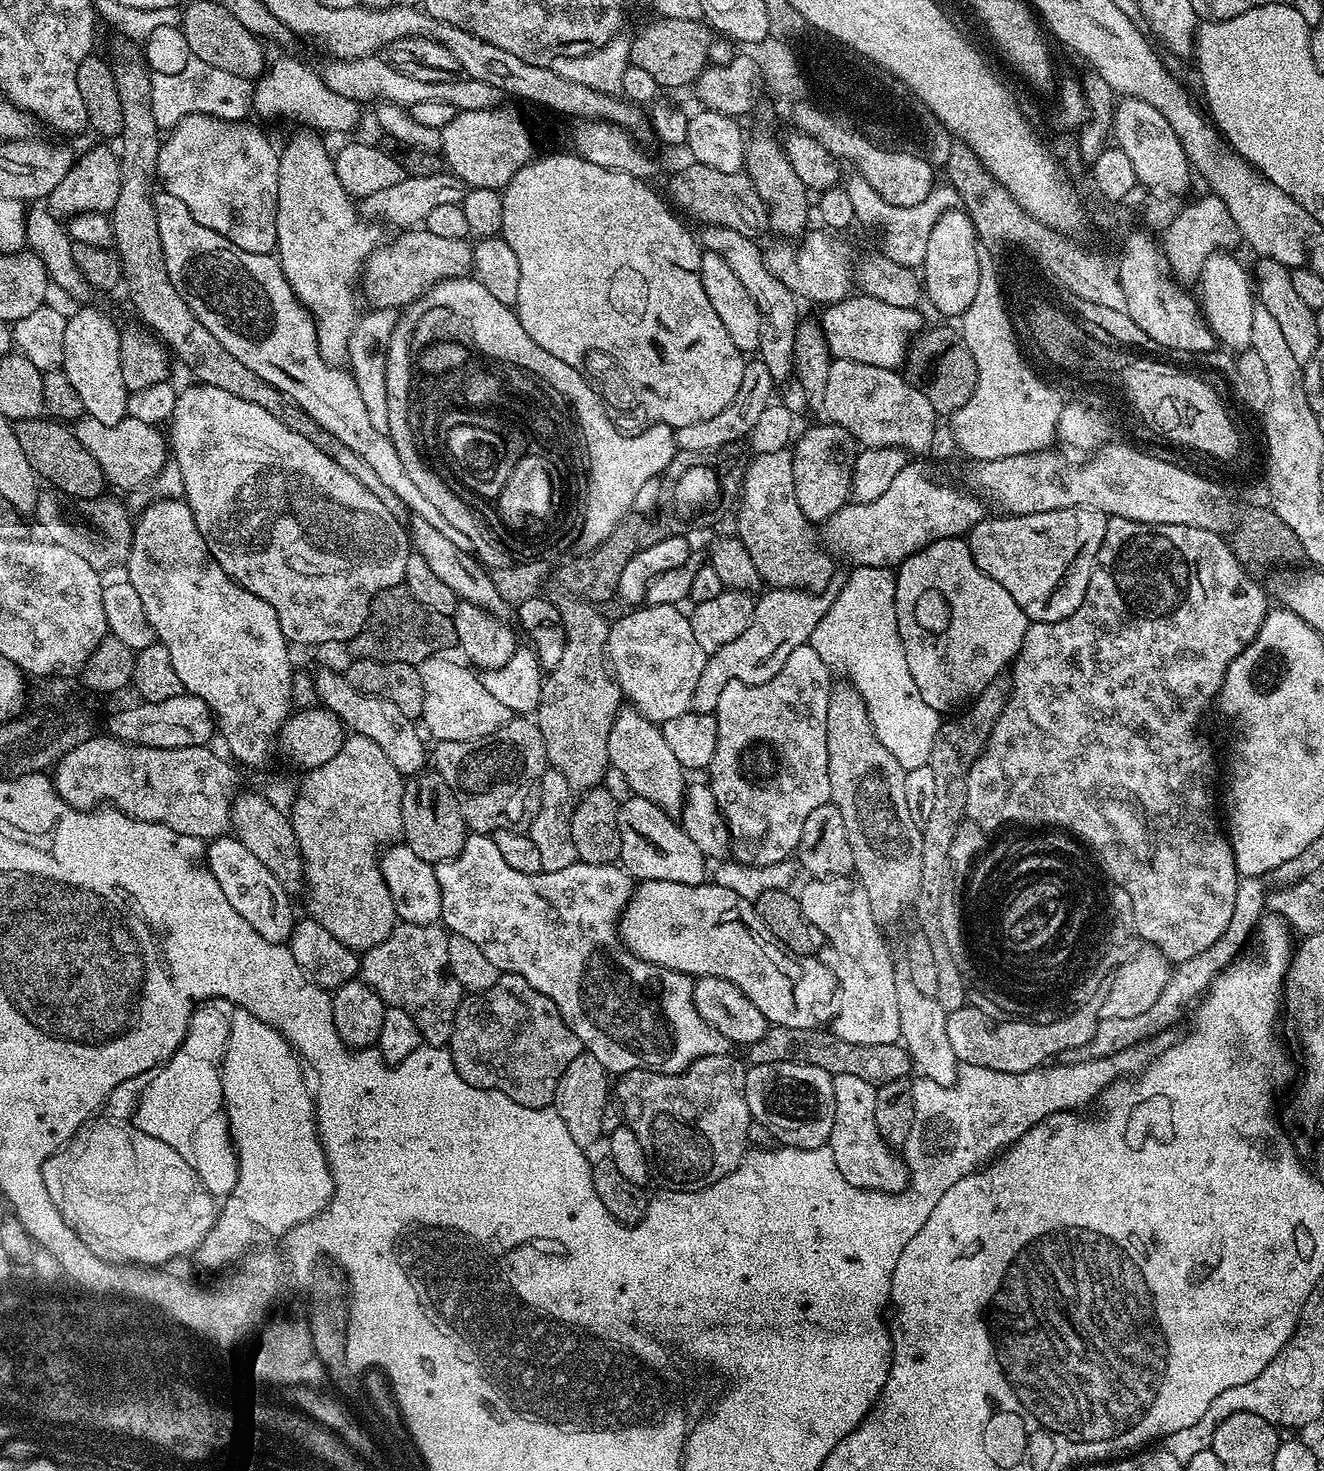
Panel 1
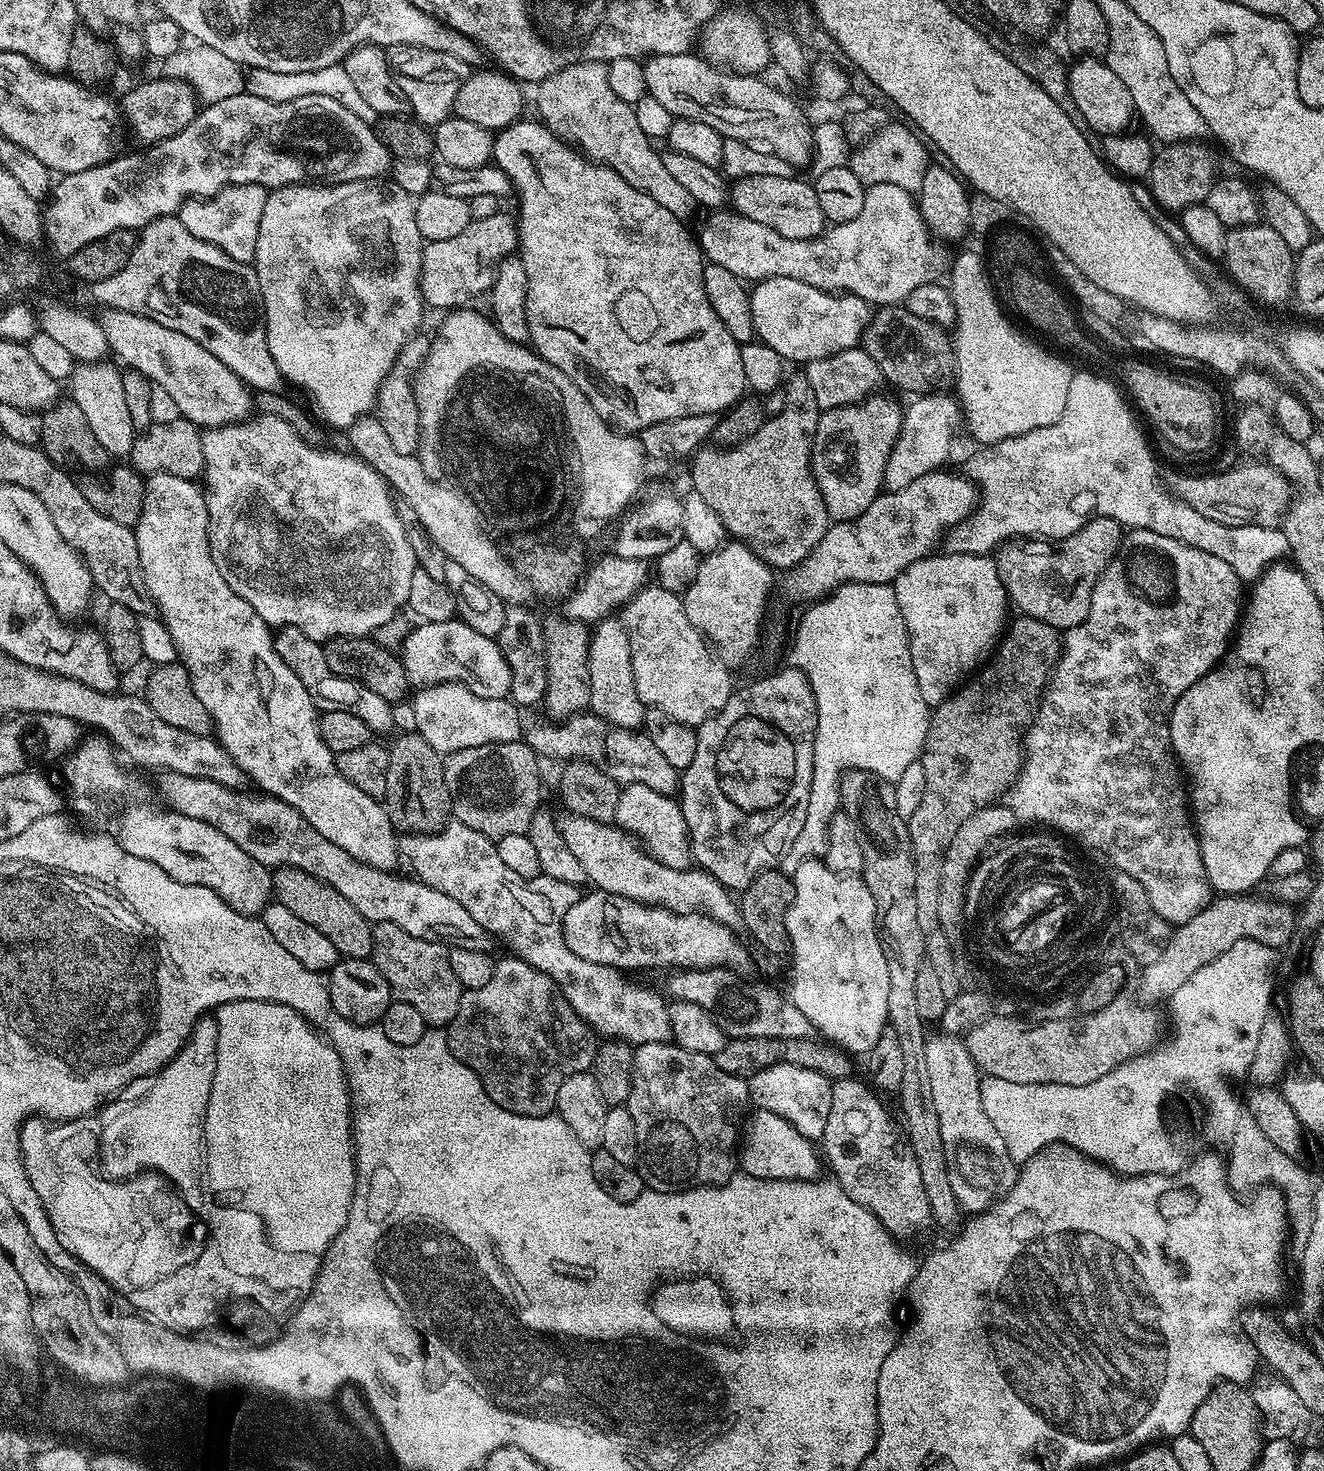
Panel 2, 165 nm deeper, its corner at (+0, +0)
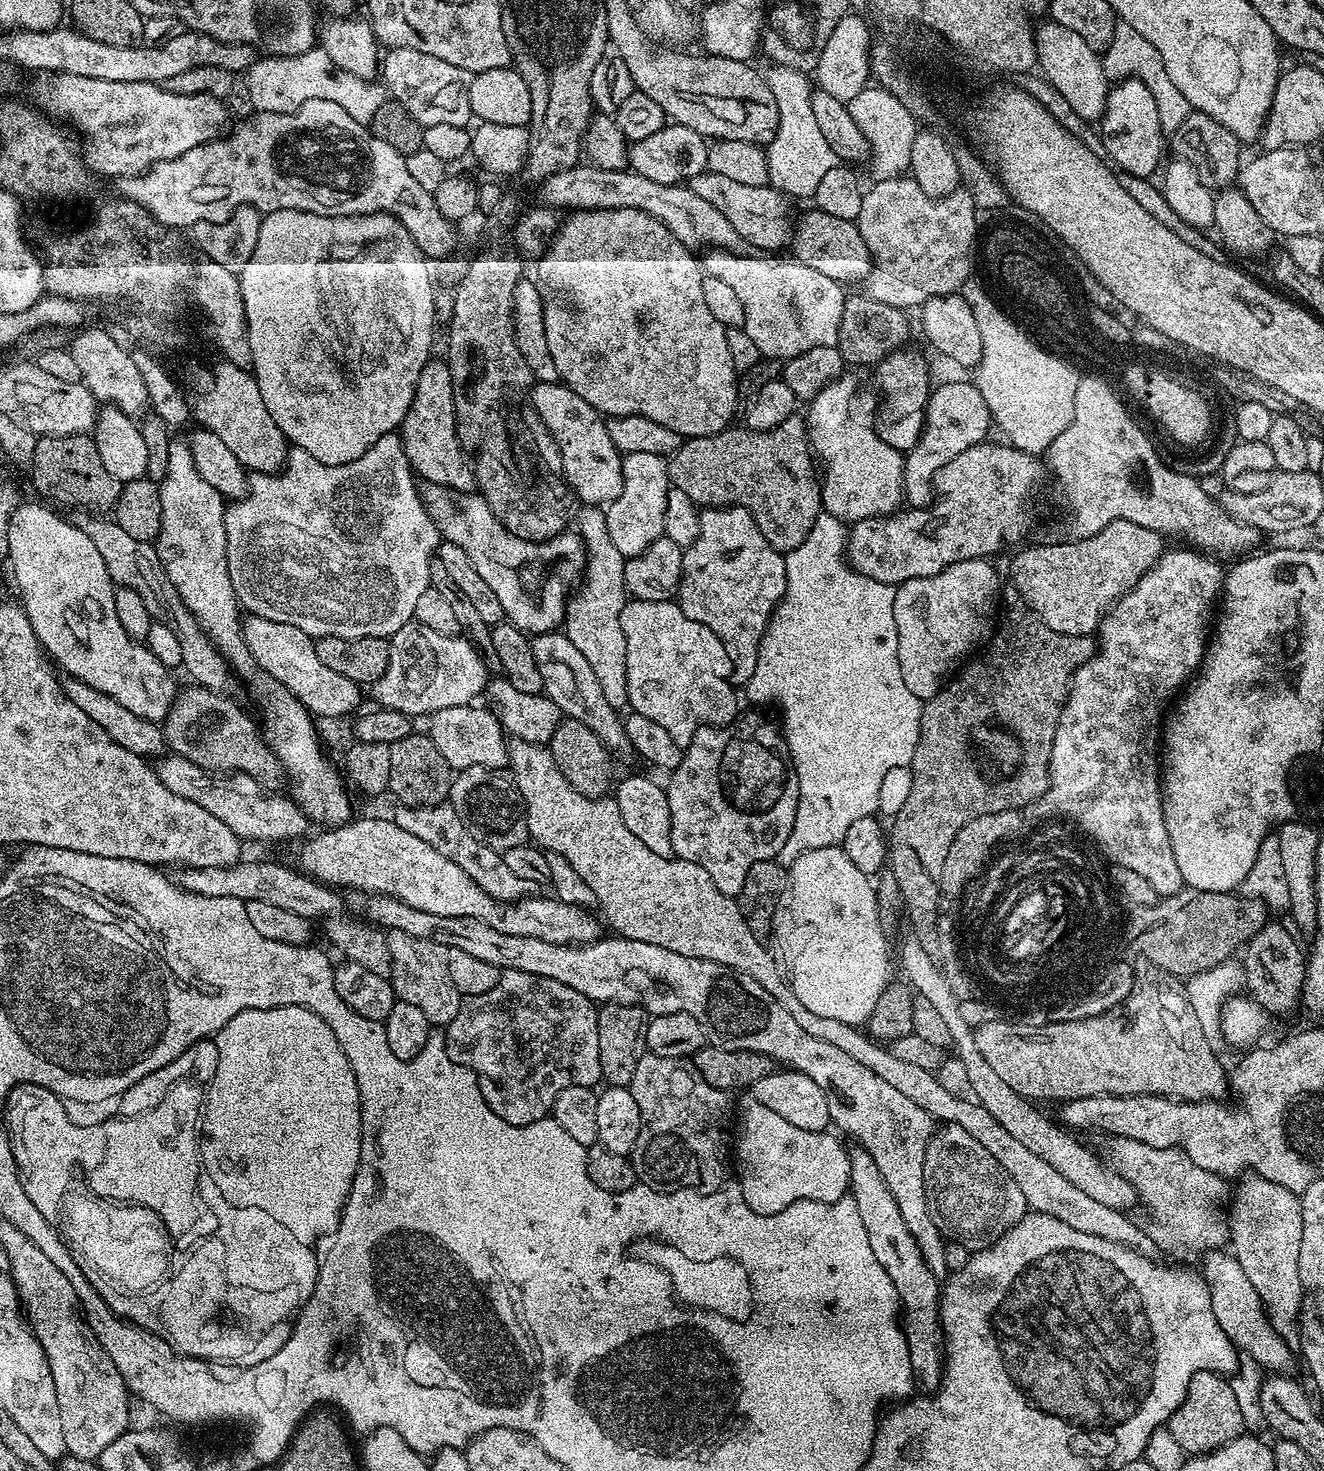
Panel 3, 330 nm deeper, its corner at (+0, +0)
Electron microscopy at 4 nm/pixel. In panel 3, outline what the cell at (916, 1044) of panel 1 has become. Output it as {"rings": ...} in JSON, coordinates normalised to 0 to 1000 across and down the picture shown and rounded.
{"rings":[[[714,763],[704,770],[704,775],[698,785],[698,809],[703,823],[728,840],[743,840],[745,838],[752,837],[755,838],[768,832],[775,825],[772,809],[766,804],[766,801],[751,788],[748,782],[737,776],[733,770],[722,763]]]}

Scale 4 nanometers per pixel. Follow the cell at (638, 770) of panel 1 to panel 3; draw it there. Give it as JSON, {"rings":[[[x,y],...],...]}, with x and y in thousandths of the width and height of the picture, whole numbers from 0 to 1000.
{"rings":[[[441,344],[434,349],[434,359],[440,368],[443,385],[440,390],[438,403],[433,404],[427,414],[427,432],[434,440],[446,450],[455,466],[455,472],[466,483],[475,481],[473,464],[473,431],[470,428],[470,415],[473,410],[471,398],[472,378],[461,368],[458,350],[452,345]]]}

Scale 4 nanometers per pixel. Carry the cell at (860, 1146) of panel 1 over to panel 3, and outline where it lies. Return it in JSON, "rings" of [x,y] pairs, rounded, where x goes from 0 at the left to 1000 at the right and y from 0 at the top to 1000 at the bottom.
{"rings":[[[647,779],[640,784],[642,790],[642,801],[640,807],[642,812],[648,820],[648,826],[651,828],[651,833],[654,833],[654,842],[657,842],[657,850],[660,850],[660,855],[663,855],[663,861],[672,866],[672,872],[675,872],[675,877],[678,877],[678,882],[681,892],[681,902],[686,913],[687,928],[690,929],[690,935],[693,935],[700,946],[709,941],[709,933],[711,931],[713,905],[710,899],[710,882],[711,873],[699,861],[696,855],[696,850],[688,836],[681,831],[681,823],[678,823],[678,817],[675,817],[675,812],[666,801],[666,795],[657,787],[652,780]]]}

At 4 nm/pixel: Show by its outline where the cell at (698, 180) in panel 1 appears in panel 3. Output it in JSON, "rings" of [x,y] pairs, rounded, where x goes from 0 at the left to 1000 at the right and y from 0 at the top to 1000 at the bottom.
{"rings":[[[619,143],[603,145],[598,158],[597,169],[602,177],[613,181],[624,189],[634,190],[635,193],[643,194],[643,190],[655,191],[659,186],[659,174],[656,171],[654,165],[651,162],[649,155],[643,150],[630,148],[630,145],[624,145]]]}

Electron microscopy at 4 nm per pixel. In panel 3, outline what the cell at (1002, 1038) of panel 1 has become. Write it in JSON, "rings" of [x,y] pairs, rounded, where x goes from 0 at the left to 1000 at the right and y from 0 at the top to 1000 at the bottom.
{"rings":[[[859,652],[858,653],[858,666],[856,668],[856,672],[846,683],[841,683],[841,685],[835,687],[826,691],[817,692],[814,694],[799,695],[798,696],[785,697],[783,699],[778,697],[767,696],[766,694],[748,694],[742,697],[736,699],[737,710],[742,719],[748,727],[752,728],[763,738],[764,741],[769,744],[776,746],[779,749],[784,748],[813,748],[821,745],[881,745],[883,746],[890,746],[895,749],[903,749],[905,748],[921,748],[924,744],[929,742],[929,731],[921,724],[921,721],[918,719],[918,715],[915,713],[916,708],[914,706],[912,701],[903,699],[907,698],[906,690],[903,689],[903,684],[899,681],[895,670],[889,664],[886,663],[880,659],[876,659],[870,656],[868,653]]]}

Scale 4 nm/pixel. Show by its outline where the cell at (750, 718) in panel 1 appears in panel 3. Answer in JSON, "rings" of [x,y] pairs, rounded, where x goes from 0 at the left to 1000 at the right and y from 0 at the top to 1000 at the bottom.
{"rings":[[[571,484],[566,485],[566,487],[557,486],[552,492],[530,494],[524,499],[523,504],[518,506],[515,518],[504,530],[503,538],[506,545],[506,559],[508,559],[506,571],[508,580],[513,584],[524,586],[524,589],[530,589],[530,591],[533,591],[533,594],[536,594],[539,602],[542,602],[542,605],[545,605],[545,608],[554,610],[558,610],[560,600],[563,600],[563,591],[566,591],[566,589],[569,589],[569,586],[586,585],[591,575],[594,575],[594,570],[597,570],[597,564],[600,564],[600,556],[603,553],[603,542],[604,542],[603,540],[603,526],[601,521],[598,519],[598,513],[595,511],[594,504],[592,504],[591,497],[587,493],[585,495],[582,490],[576,489]]]}

